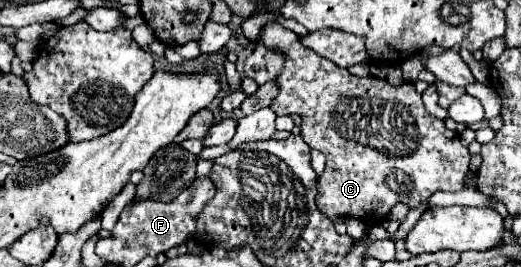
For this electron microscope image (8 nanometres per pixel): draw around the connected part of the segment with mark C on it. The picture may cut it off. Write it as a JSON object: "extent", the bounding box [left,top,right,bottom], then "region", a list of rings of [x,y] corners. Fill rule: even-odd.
{"extent":[259,22,469,226],"region":[[[267,22],[261,28],[259,40],[265,48],[273,48],[285,56],[283,70],[275,78],[279,94],[271,102],[273,112],[277,116],[299,114],[301,138],[309,148],[323,152],[327,158],[325,170],[317,178],[317,208],[325,216],[331,220],[339,216],[353,216],[373,226],[375,222],[383,222],[397,202],[405,202],[409,208],[415,208],[439,190],[457,192],[463,188],[463,178],[469,172],[469,150],[459,142],[457,132],[451,132],[443,120],[437,120],[425,110],[421,94],[415,92],[411,82],[403,82],[395,88],[387,80],[375,76],[351,76],[347,68],[339,68],[305,48],[297,40],[297,34],[283,28],[279,22]]]}

